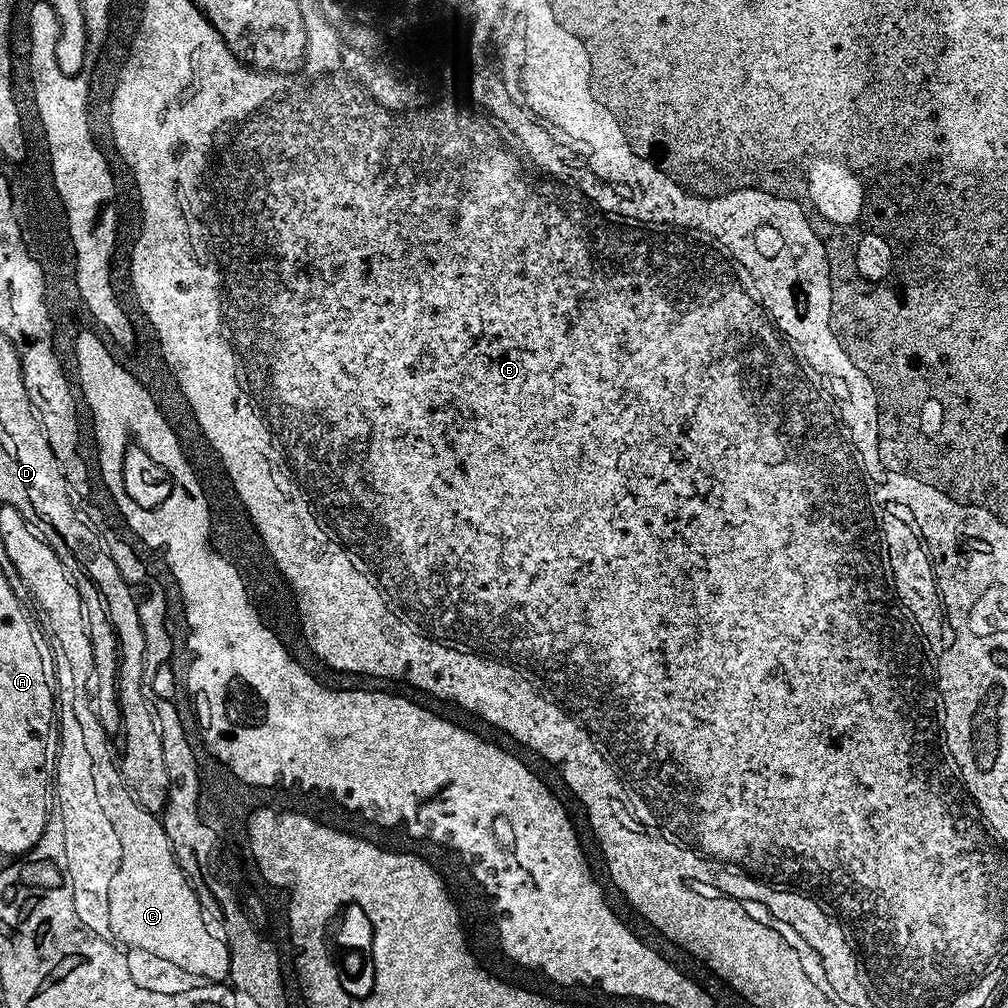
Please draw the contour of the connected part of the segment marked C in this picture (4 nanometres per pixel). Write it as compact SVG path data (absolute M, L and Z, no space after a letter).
M64 696L58 700L58 724L64 730L78 730L79 743L94 758L96 793L110 810L121 842L122 872L111 887L112 925L124 940L152 949L160 956L200 972L209 982L224 982L230 976L230 954L219 935L212 936L200 909L197 889L179 870L174 860L161 817L147 812L124 786L117 761L108 745L108 732L92 709L88 696Z

